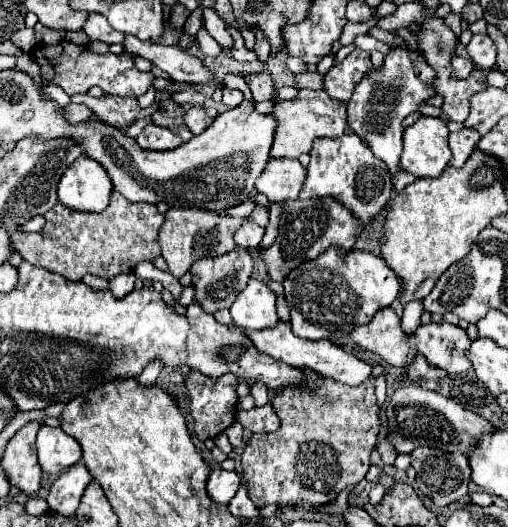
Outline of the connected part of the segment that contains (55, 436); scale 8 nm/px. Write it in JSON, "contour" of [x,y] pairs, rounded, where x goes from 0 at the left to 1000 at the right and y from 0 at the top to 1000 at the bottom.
{"contour":[[[83,805],[75,816],[71,846],[75,877],[91,899],[122,899],[161,869],[157,843],[142,827],[130,827],[118,812]]]}

